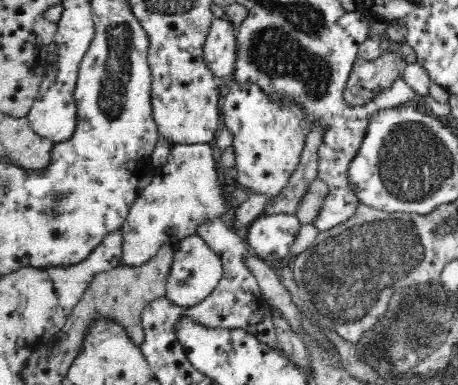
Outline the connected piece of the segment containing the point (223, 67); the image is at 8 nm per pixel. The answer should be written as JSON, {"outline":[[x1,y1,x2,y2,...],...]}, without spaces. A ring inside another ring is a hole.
{"outline":[[215,17,204,47,207,66,220,78,232,76,240,55,236,23,231,19]]}

